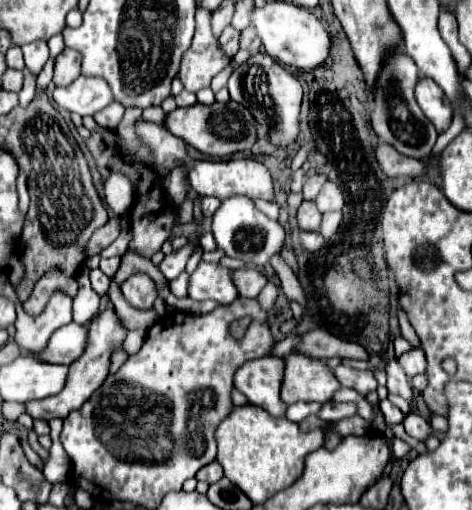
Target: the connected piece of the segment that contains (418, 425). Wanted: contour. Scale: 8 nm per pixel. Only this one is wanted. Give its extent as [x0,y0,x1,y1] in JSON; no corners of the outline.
[404,415,436,441]

